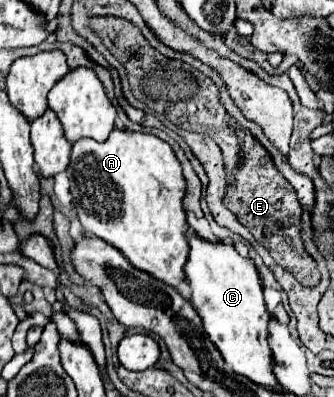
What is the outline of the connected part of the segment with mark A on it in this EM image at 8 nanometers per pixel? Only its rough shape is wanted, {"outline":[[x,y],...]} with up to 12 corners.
{"outline":[[113,129],[67,167],[79,221],[133,267],[185,279],[171,145]]}

